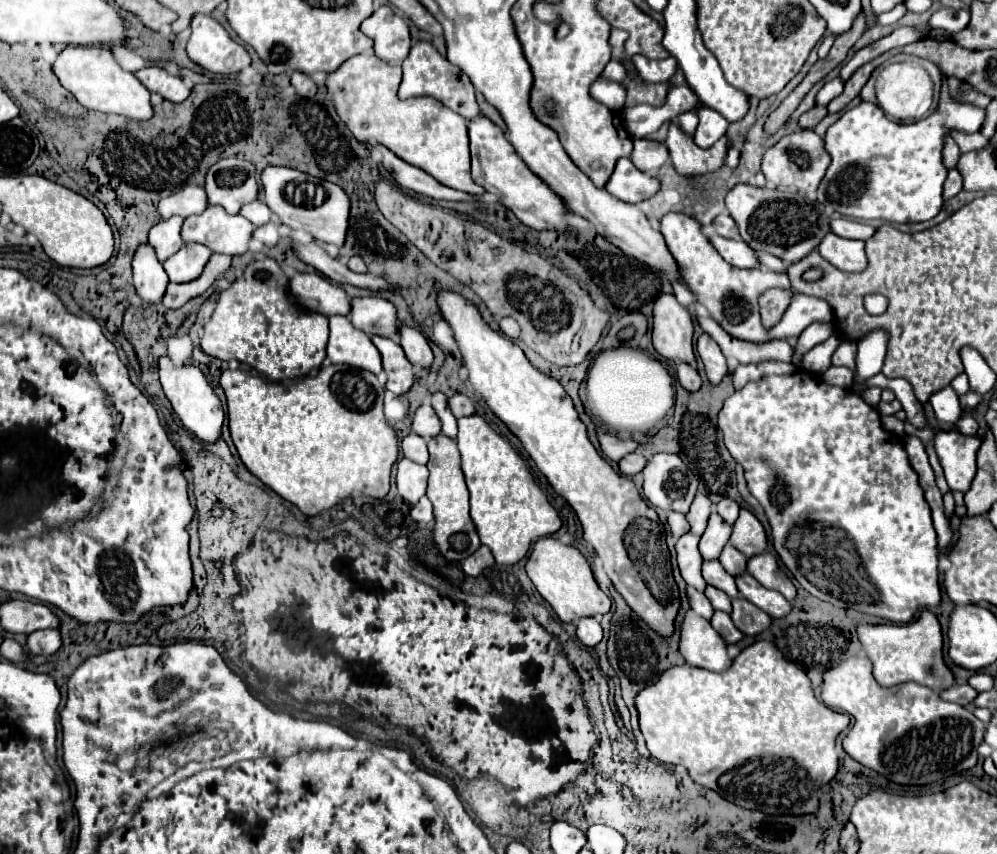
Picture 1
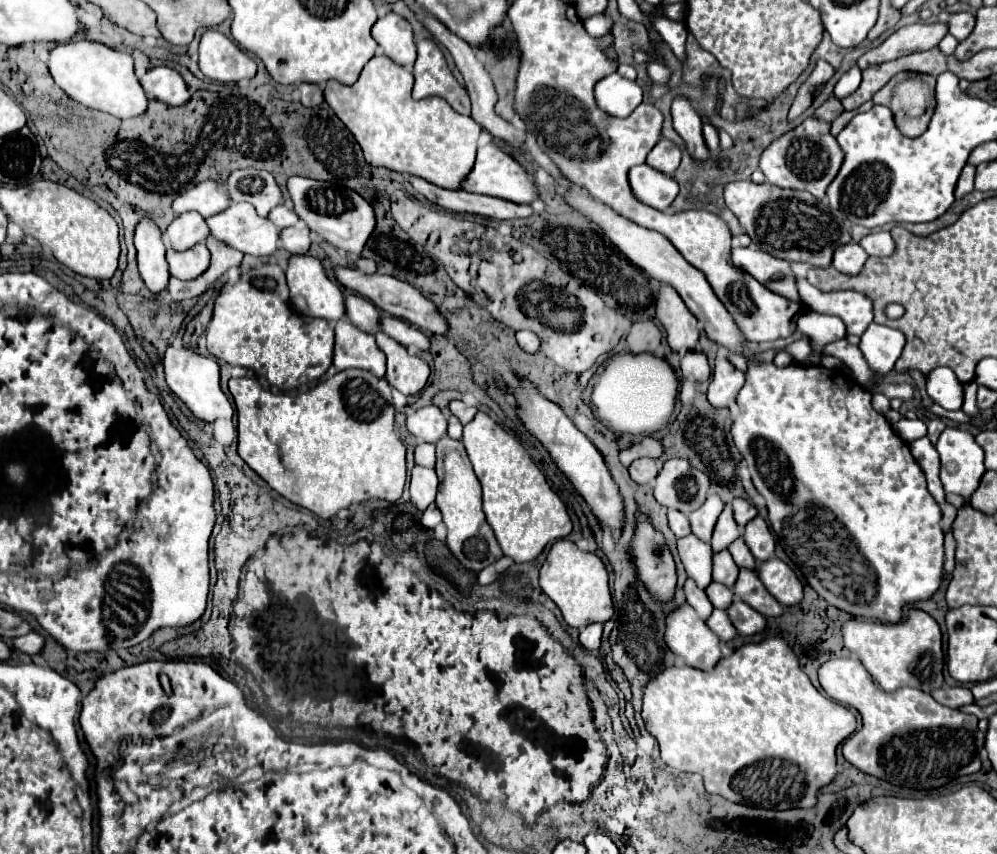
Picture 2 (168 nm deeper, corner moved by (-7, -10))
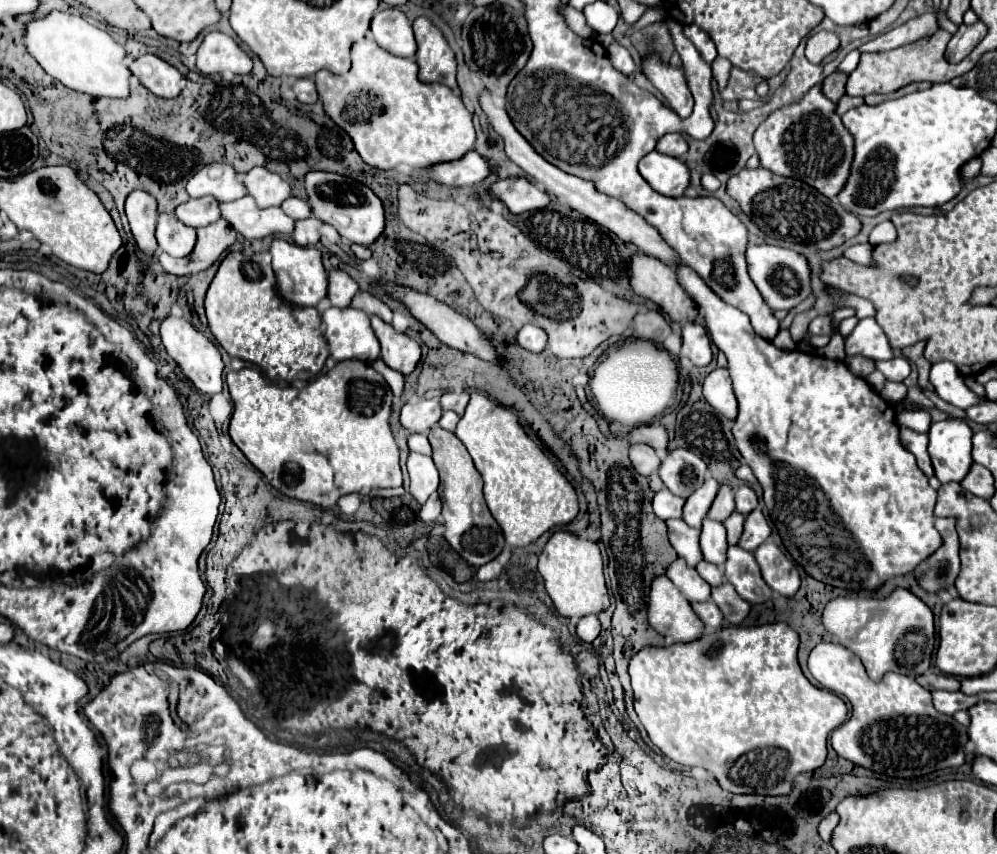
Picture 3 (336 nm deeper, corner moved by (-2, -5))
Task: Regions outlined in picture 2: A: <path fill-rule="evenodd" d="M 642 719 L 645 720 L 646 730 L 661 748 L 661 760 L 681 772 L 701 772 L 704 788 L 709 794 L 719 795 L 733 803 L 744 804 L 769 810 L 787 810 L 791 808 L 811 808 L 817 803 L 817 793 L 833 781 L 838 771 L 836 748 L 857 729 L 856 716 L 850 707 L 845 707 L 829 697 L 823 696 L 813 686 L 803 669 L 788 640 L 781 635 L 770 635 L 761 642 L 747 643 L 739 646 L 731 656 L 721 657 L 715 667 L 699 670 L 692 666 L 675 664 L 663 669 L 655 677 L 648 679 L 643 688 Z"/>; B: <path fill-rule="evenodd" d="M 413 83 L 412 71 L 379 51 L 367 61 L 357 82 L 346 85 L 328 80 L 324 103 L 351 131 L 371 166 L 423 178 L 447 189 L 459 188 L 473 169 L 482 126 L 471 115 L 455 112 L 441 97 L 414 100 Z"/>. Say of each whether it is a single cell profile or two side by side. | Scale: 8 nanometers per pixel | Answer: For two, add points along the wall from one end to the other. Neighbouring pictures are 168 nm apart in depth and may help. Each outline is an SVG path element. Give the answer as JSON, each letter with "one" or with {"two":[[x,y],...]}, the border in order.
{"A":"one","B":"one"}

